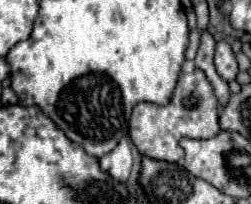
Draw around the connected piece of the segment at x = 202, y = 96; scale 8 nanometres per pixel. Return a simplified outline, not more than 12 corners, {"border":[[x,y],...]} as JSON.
{"border":[[204,72],[180,76],[166,106],[140,102],[130,140],[142,156],[178,162],[180,138],[220,132]]}

